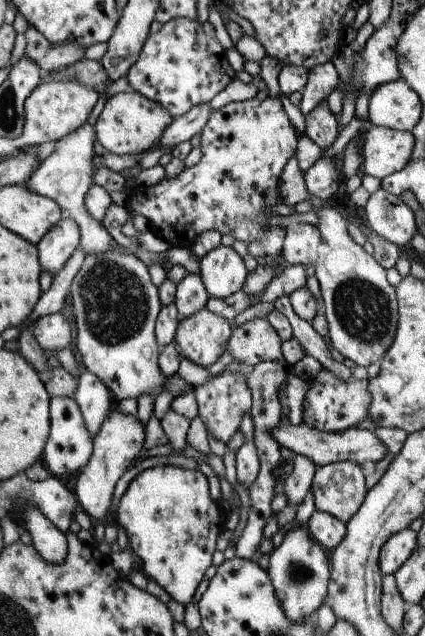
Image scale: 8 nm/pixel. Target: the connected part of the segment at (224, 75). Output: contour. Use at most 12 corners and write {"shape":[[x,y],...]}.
{"shape":[[201,23],[144,38],[126,78],[175,118],[235,77]]}

